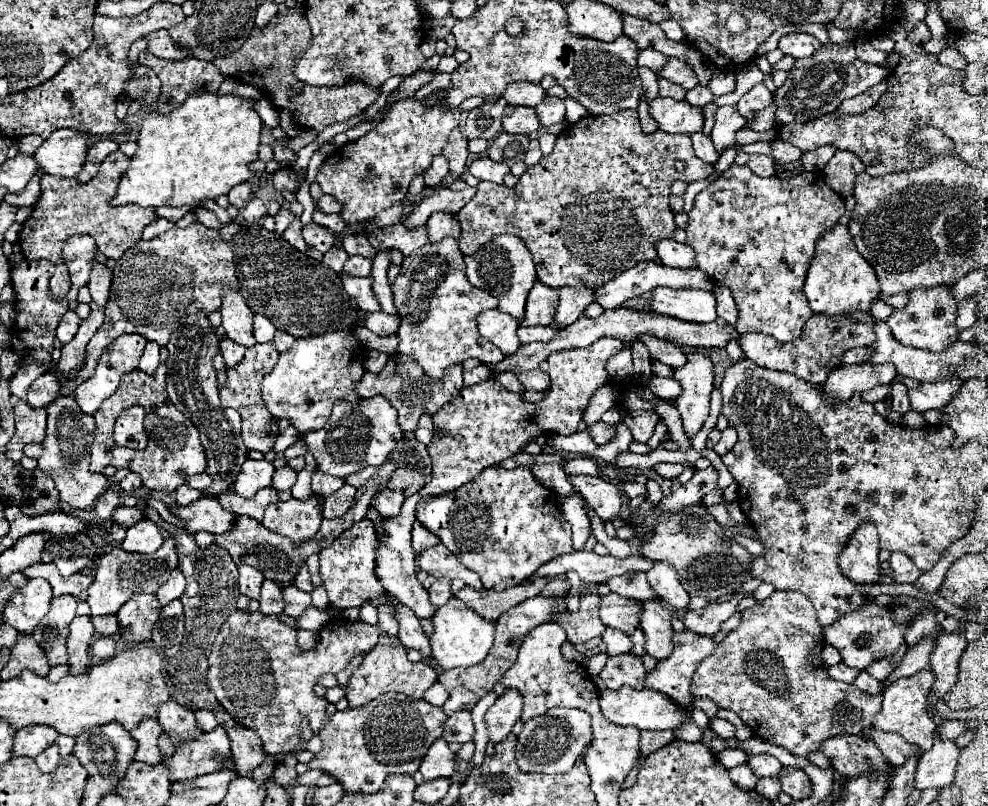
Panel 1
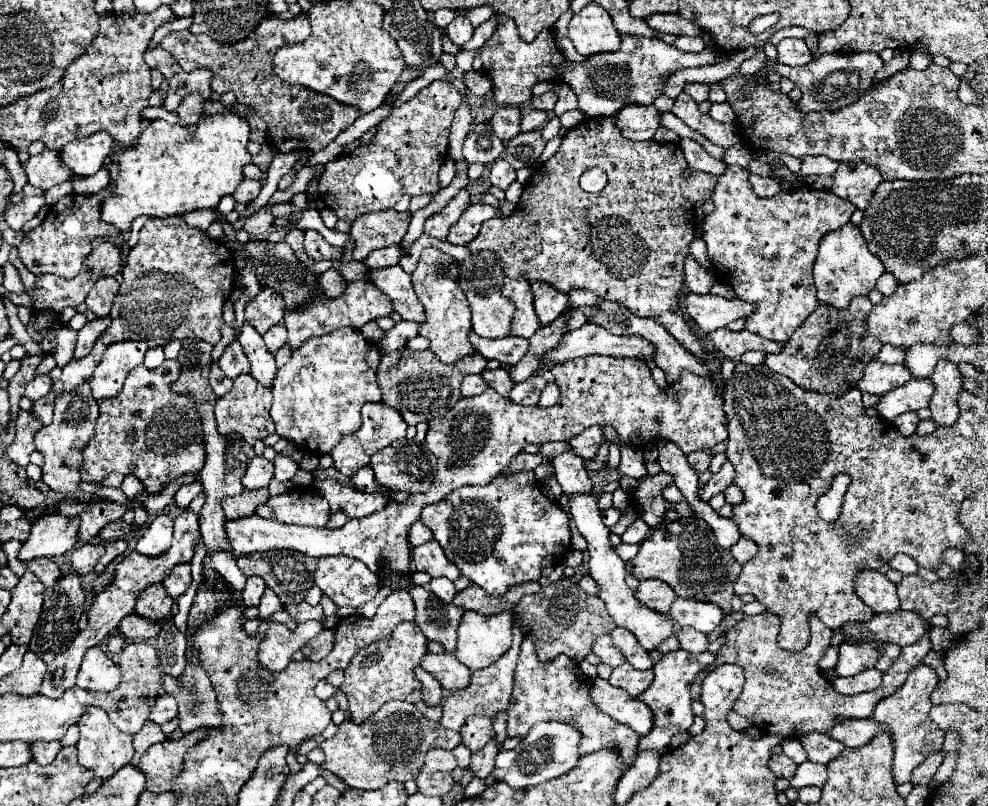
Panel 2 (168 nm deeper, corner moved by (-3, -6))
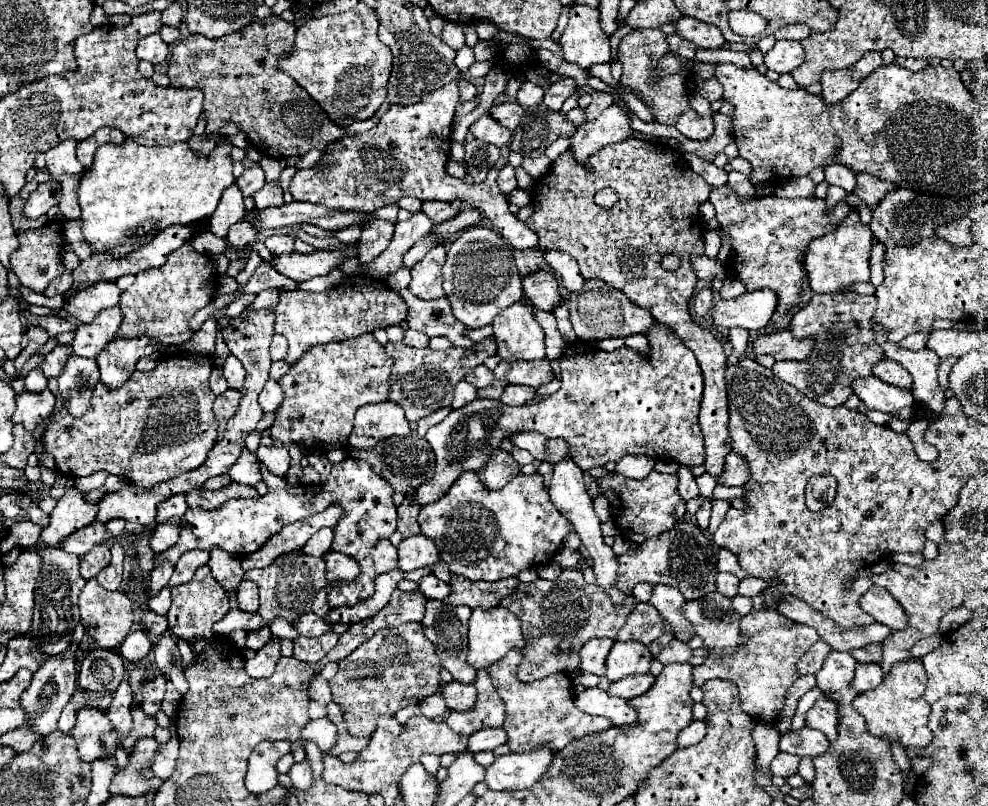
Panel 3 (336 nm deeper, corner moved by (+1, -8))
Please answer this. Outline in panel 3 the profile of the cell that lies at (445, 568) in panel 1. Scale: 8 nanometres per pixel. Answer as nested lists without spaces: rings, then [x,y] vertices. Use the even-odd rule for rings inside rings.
[[[424,534],[408,536],[398,546],[398,566],[404,572],[424,566],[432,568],[438,562],[438,558],[440,556],[436,544],[432,544],[432,540],[428,540]]]

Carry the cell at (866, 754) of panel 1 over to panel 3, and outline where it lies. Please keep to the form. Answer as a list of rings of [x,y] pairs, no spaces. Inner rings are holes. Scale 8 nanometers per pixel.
[[[800,728],[790,734],[784,734],[780,740],[780,752],[796,754],[796,756],[818,756],[826,752],[828,738],[822,732],[816,732],[814,728]]]

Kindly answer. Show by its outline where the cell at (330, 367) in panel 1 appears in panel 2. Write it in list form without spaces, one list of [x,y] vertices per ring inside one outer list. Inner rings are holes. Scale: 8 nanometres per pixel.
[[[356,328],[308,338],[292,352],[288,364],[276,372],[272,386],[274,402],[270,408],[276,434],[312,452],[328,454],[344,434],[358,430],[362,406],[382,400],[376,384],[378,364],[380,352]]]

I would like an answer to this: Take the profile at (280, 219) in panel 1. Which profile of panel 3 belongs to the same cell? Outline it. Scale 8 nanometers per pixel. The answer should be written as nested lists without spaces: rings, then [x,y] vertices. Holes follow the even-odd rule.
[[[264,184],[264,188],[254,194],[254,202],[256,202],[256,208],[260,208],[260,210],[264,210],[268,206],[284,204],[282,202],[282,188],[278,184]]]

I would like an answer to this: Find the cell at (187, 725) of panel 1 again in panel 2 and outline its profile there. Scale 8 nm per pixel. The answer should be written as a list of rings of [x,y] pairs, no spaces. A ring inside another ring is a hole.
[[[168,694],[160,696],[160,698],[156,700],[152,712],[150,712],[150,720],[156,722],[156,724],[160,724],[160,726],[166,724],[166,722],[172,722],[176,716],[178,716],[178,704],[176,704],[176,700],[174,700],[172,696],[168,696]]]

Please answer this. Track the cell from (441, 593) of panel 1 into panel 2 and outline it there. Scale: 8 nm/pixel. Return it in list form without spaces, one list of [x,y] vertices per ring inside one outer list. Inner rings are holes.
[[[432,578],[430,590],[432,590],[442,602],[452,602],[454,596],[456,596],[454,584],[452,584],[448,578]]]

